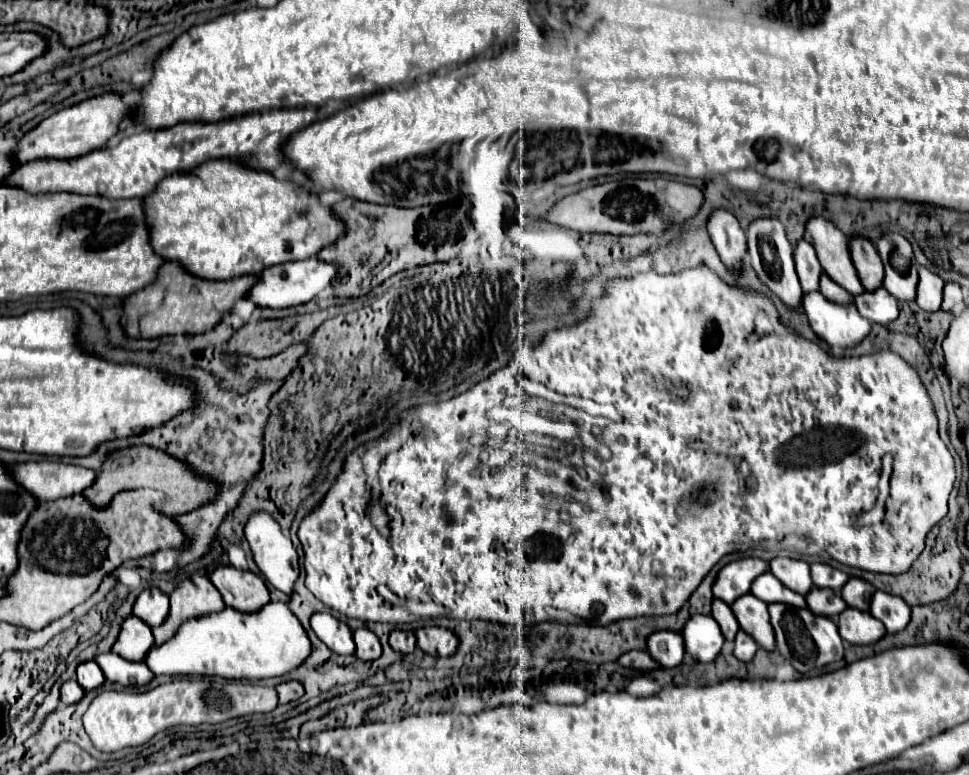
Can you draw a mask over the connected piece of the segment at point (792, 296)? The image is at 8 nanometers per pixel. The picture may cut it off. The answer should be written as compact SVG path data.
M759 217L753 219L751 225L745 229L747 235L747 251L751 255L751 265L757 271L759 279L789 307L797 307L803 299L803 291L799 285L799 279L795 277L795 263L791 253L791 243L785 237L785 229L779 219L773 217Z

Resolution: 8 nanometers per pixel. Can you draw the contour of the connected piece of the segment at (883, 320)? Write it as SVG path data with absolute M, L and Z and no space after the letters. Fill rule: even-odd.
M883 287L875 291L863 291L861 295L855 297L855 305L865 319L879 325L889 325L899 315L897 299Z

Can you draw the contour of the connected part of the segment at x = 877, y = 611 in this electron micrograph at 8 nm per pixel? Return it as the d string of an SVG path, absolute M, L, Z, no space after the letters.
M877 591L873 595L869 613L885 625L887 633L899 633L899 631L903 631L907 627L911 609L901 597L887 595L885 591Z

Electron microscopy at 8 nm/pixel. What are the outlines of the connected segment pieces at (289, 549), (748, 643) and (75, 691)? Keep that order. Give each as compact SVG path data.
M255 511L247 525L245 525L245 539L249 541L251 553L253 553L253 561L257 563L257 567L261 569L261 573L265 575L265 579L279 591L291 595L293 591L293 583L299 577L299 563L297 563L297 551L291 543L289 537L281 537L281 527L279 523L265 511Z
M743 631L737 633L733 655L735 655L739 661L751 661L757 649L759 649L759 647L755 645L755 641L751 641L751 637L747 637L747 633L743 633Z
M71 679L71 681L65 681L63 685L61 685L61 703L63 705L73 705L75 701L79 701L79 697L83 697L83 689L79 687L79 683L75 681L75 679Z

